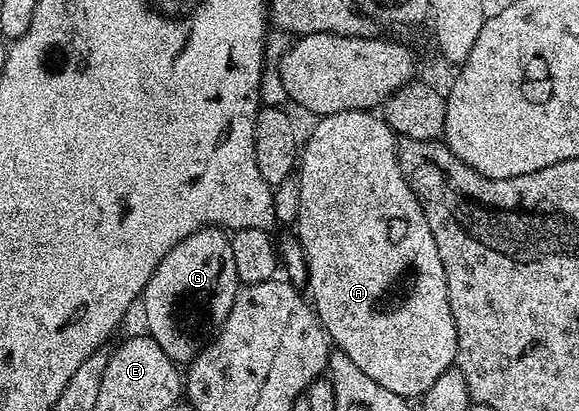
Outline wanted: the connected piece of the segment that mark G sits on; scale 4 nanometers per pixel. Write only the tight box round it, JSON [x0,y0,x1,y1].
[140,226,239,364]

